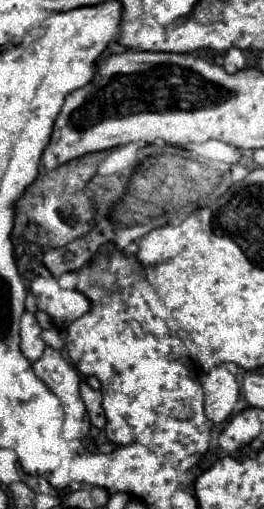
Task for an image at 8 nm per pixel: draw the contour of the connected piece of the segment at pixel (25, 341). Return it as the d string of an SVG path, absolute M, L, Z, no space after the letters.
M23 312L21 316L21 352L29 360L37 360L43 354L43 340L41 340L41 326L37 324L35 314Z

